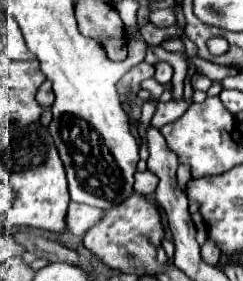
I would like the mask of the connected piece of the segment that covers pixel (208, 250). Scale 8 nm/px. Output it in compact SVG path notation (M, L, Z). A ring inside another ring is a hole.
M206 241L202 247L200 247L200 253L202 253L202 259L210 265L218 265L220 263L220 255L222 251L218 249L218 245L214 241Z

